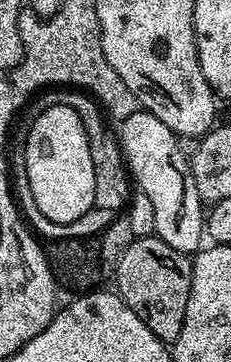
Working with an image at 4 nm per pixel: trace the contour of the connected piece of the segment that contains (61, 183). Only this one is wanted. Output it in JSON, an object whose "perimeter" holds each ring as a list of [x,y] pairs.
{"perimeter":[[[47,104],[27,130],[27,143],[23,146],[23,166],[27,169],[27,186],[31,189],[34,209],[57,224],[69,224],[94,207],[93,163],[89,152],[89,140],[81,124],[81,116],[68,106]]]}

